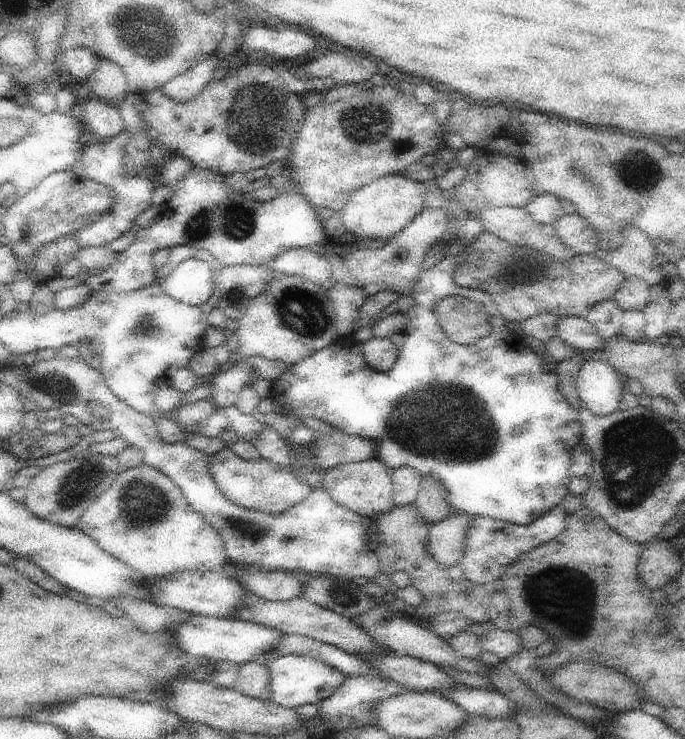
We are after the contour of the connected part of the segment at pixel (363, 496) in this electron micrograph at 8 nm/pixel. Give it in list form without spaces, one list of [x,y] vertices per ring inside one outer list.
[[[368,459],[357,463],[339,464],[328,469],[322,477],[322,488],[332,496],[340,506],[345,506],[352,512],[371,518],[378,513],[386,513],[394,508],[393,470],[384,462]]]

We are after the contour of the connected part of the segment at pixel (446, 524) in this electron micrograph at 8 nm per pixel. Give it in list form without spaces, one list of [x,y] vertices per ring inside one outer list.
[[[453,512],[446,520],[432,525],[428,536],[428,552],[436,562],[446,568],[461,564],[471,519],[471,516]]]

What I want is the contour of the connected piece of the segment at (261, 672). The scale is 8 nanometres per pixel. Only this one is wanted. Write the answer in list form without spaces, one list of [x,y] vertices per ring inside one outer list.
[[[256,660],[241,665],[237,674],[236,688],[250,698],[272,702],[271,680],[265,662]]]

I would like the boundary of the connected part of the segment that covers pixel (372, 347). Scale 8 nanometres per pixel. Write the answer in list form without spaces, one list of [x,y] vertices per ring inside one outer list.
[[[375,338],[363,344],[366,364],[376,372],[386,372],[395,365],[399,355],[399,347],[395,338]]]

